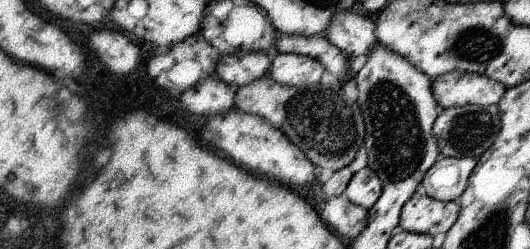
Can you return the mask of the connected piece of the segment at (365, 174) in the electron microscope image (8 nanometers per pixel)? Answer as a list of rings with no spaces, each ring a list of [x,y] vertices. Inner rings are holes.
[[[364,167],[353,175],[345,190],[347,200],[369,210],[382,194],[383,184],[372,168]]]

